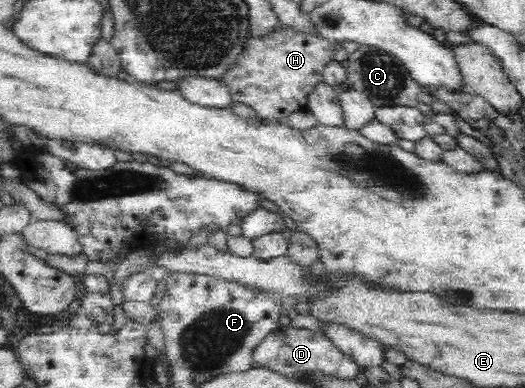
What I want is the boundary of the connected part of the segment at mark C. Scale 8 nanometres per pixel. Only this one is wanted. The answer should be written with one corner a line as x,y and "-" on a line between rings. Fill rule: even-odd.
360,45
356,51
347,55
344,67
347,73
347,85
363,93
375,108
418,105
418,95
424,92
422,86
412,78
406,67
396,56
382,51
378,47

